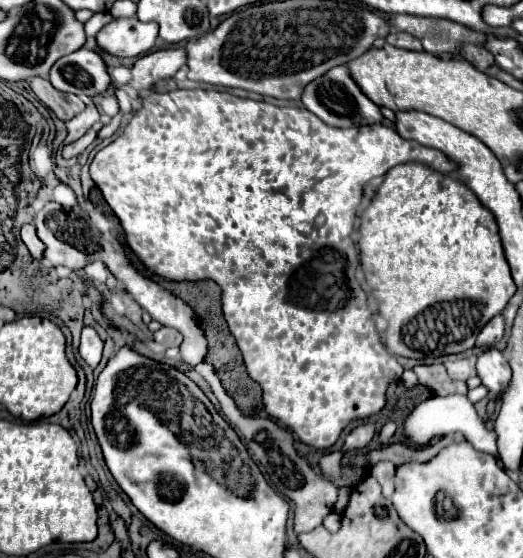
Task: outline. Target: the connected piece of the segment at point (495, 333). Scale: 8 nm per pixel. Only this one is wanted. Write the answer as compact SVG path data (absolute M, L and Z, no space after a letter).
M496 315L496 317L492 317L492 319L484 325L484 329L480 331L476 345L486 345L486 347L490 347L490 345L496 345L502 337L504 337L504 317L502 317L502 315Z

